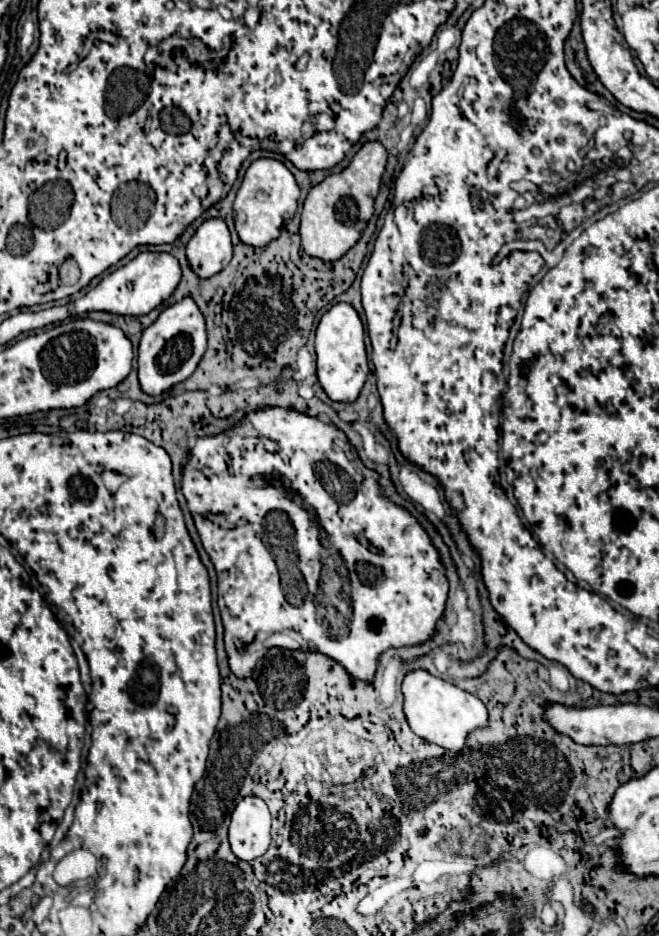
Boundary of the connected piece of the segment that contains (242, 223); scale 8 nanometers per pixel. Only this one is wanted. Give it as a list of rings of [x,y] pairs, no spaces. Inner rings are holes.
[[[257,159],[249,165],[243,183],[237,191],[235,209],[235,229],[239,239],[251,247],[265,247],[275,241],[283,227],[293,219],[299,201],[299,187],[291,171],[277,159]]]

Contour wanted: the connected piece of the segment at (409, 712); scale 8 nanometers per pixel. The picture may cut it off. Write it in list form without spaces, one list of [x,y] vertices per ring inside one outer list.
[[[415,669],[405,673],[403,683],[401,683],[401,691],[403,691],[403,713],[405,719],[411,727],[413,733],[417,733],[419,737],[427,739],[429,743],[441,745],[453,753],[459,753],[467,741],[467,733],[485,727],[487,725],[487,709],[483,705],[481,699],[477,699],[475,695],[459,689],[457,685],[443,681],[431,673],[427,673],[425,669]]]

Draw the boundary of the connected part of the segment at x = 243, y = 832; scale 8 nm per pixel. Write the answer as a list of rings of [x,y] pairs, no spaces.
[[[257,795],[243,797],[231,813],[229,823],[229,843],[233,853],[243,861],[261,857],[271,843],[269,831],[271,815],[265,801]]]

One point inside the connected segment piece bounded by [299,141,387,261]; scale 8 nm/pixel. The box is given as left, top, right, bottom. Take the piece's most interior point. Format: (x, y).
(335, 213)

